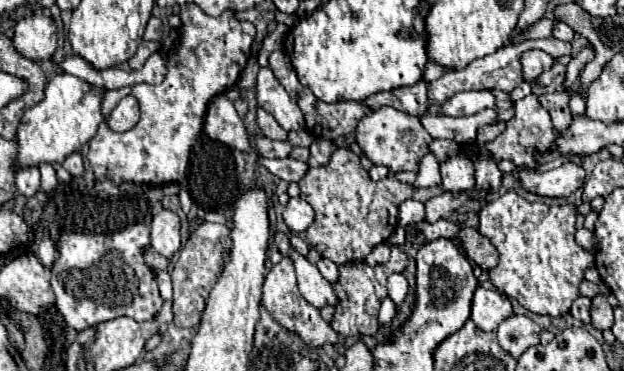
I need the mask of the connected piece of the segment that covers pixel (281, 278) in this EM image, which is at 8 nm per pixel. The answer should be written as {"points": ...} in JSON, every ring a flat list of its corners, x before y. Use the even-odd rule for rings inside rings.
{"points":[[282,258,276,266,270,268,270,272,264,278,264,288,262,288,262,306,272,314,272,318,284,326,286,330,290,330,292,334,298,334,306,346,310,348,320,348,326,342,328,344,336,344,338,342,338,334,334,334,332,326,320,316,320,310,316,306,312,306,310,302,306,302,296,286,296,274,294,274,294,264,290,258]]}

